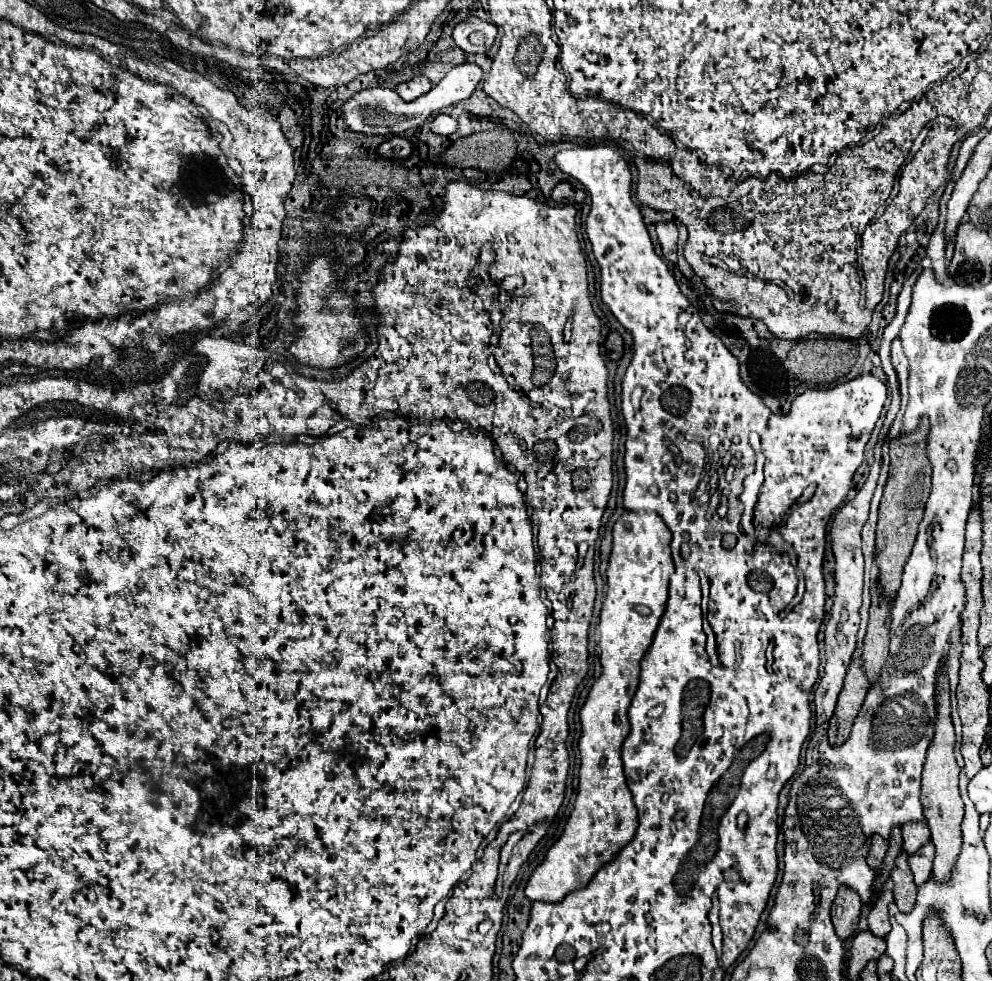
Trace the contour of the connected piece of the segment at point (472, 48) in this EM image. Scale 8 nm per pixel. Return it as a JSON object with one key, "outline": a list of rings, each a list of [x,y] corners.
{"outline":[[[470,15],[466,21],[462,21],[454,27],[452,37],[462,51],[476,55],[476,53],[490,51],[494,39],[496,39],[496,33],[498,33],[496,25]]]}

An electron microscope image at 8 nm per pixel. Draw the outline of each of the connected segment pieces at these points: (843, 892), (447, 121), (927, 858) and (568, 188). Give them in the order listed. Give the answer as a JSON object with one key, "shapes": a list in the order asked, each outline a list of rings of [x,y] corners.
{"shapes":[[[[840,889],[840,893],[836,895],[836,901],[832,903],[832,923],[840,941],[846,941],[854,933],[858,933],[860,911],[862,911],[862,905],[856,893],[852,893],[850,889]]],[[[438,115],[432,121],[432,131],[438,135],[452,135],[458,129],[458,121],[450,115]]],[[[926,843],[924,847],[920,847],[920,851],[916,851],[914,855],[908,857],[908,865],[914,873],[914,883],[922,885],[924,881],[928,881],[928,877],[932,875],[932,861],[934,861],[934,845]]],[[[558,183],[556,187],[554,187],[554,191],[552,191],[552,199],[554,201],[574,201],[576,199],[576,191],[572,189],[572,185],[568,185],[568,183]]]]}

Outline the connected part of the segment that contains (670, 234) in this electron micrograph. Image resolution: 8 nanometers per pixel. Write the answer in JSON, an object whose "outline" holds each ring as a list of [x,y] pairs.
{"outline":[[[660,221],[656,224],[656,233],[660,245],[662,245],[662,253],[668,261],[676,263],[676,243],[678,243],[678,229],[672,221]]]}

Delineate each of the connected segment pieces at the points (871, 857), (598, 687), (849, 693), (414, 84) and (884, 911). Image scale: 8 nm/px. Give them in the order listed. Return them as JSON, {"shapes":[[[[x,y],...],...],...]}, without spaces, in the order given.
{"shapes":[[[[874,835],[872,837],[872,847],[870,847],[870,853],[866,857],[868,865],[872,869],[878,869],[884,861],[884,855],[886,855],[886,849],[888,849],[888,841],[884,841],[880,835]]],[[[624,511],[614,525],[614,547],[606,571],[608,591],[598,623],[602,675],[592,685],[588,699],[580,709],[582,735],[578,749],[582,763],[576,805],[566,821],[562,837],[548,849],[546,859],[536,867],[526,885],[526,897],[530,901],[560,903],[568,893],[586,887],[590,879],[636,835],[638,811],[626,787],[620,749],[630,733],[628,707],[638,689],[640,661],[652,645],[664,613],[668,579],[672,573],[670,529],[664,521],[660,521],[656,513]]],[[[856,655],[848,665],[844,687],[840,691],[838,705],[834,711],[836,723],[838,723],[838,741],[834,745],[842,745],[848,739],[852,723],[858,715],[858,709],[862,707],[862,701],[864,701],[868,689],[870,689],[870,683],[862,669],[862,657]]],[[[420,75],[420,77],[414,77],[414,79],[408,81],[408,83],[398,85],[398,87],[396,87],[396,93],[398,93],[404,101],[414,101],[416,97],[426,95],[430,89],[432,89],[430,79],[424,77],[424,75]]],[[[884,889],[878,897],[878,901],[874,903],[874,907],[870,909],[868,915],[868,931],[876,937],[886,937],[890,933],[890,921],[888,921],[888,905],[892,903],[892,891]]]]}

